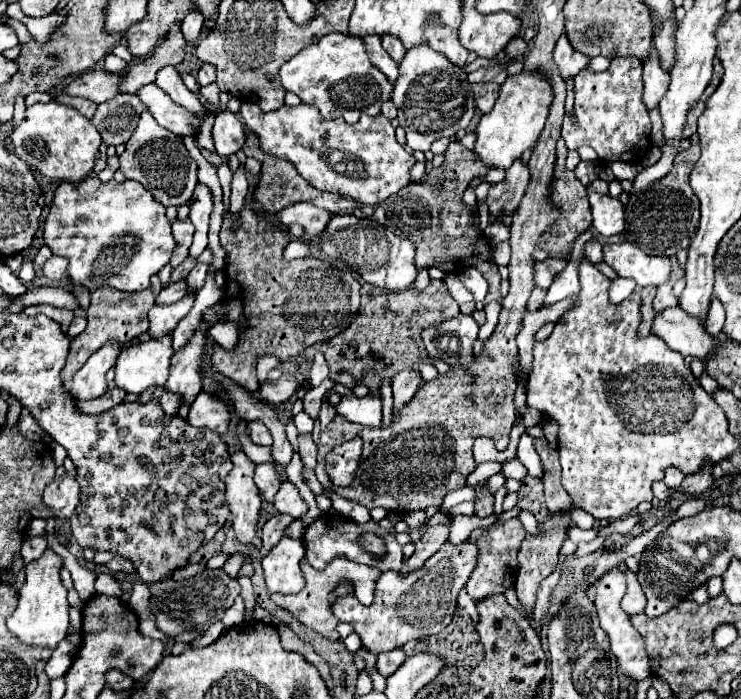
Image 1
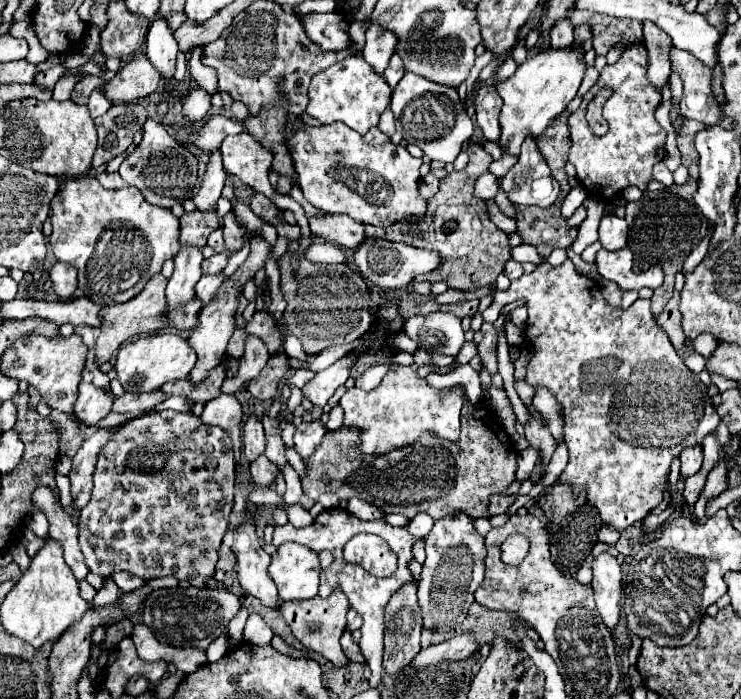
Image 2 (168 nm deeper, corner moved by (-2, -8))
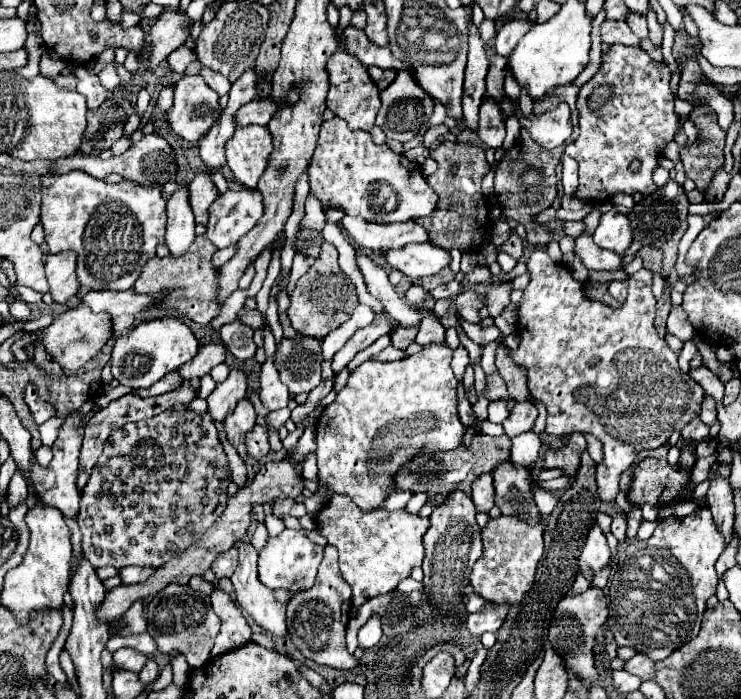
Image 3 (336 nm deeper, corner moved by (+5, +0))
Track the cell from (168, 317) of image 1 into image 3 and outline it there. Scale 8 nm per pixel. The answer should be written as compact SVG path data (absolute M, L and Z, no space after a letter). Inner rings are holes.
M179 184L177 192L167 202L165 246L173 258L183 256L195 242L195 220L187 202L187 194L187 184Z

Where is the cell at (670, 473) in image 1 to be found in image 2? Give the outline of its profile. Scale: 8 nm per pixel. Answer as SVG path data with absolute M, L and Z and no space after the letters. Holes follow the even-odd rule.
M696 444L694 448L684 448L680 454L680 460L682 460L682 468L680 468L682 478L696 474L702 466L702 446Z

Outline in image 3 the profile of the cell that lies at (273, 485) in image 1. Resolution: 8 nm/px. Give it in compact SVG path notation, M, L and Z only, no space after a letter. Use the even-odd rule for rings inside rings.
M255 426L249 434L247 434L247 452L251 458L261 460L263 456L269 454L269 442L267 442L267 430L265 426Z

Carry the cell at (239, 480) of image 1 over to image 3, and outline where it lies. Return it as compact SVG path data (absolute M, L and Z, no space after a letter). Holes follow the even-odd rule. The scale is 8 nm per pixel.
M237 540L235 546L239 550L239 564L235 568L235 574L231 576L231 582L233 582L233 588L235 588L237 604L241 608L245 608L263 630L267 630L275 636L285 636L285 632L287 632L287 628L285 628L285 606L287 606L287 600L291 598L291 592L271 590L265 584L261 584L261 580L257 576L257 558L259 558L257 550L245 540Z

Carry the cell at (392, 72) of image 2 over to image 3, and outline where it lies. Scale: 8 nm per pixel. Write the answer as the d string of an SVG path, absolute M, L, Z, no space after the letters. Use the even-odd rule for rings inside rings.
M369 66L369 74L371 74L371 78L379 84L379 88L383 90L383 88L387 88L393 80L395 80L395 76L397 76L397 70L393 70L393 68L387 68L387 70L383 70L383 68L375 68L375 66Z

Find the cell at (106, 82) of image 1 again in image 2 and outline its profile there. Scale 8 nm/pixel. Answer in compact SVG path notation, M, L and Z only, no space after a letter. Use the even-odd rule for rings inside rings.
M146 54L136 56L130 60L124 70L120 70L110 84L106 84L106 96L112 102L132 102L136 98L144 98L152 94L162 76L158 76L158 70L150 64Z

